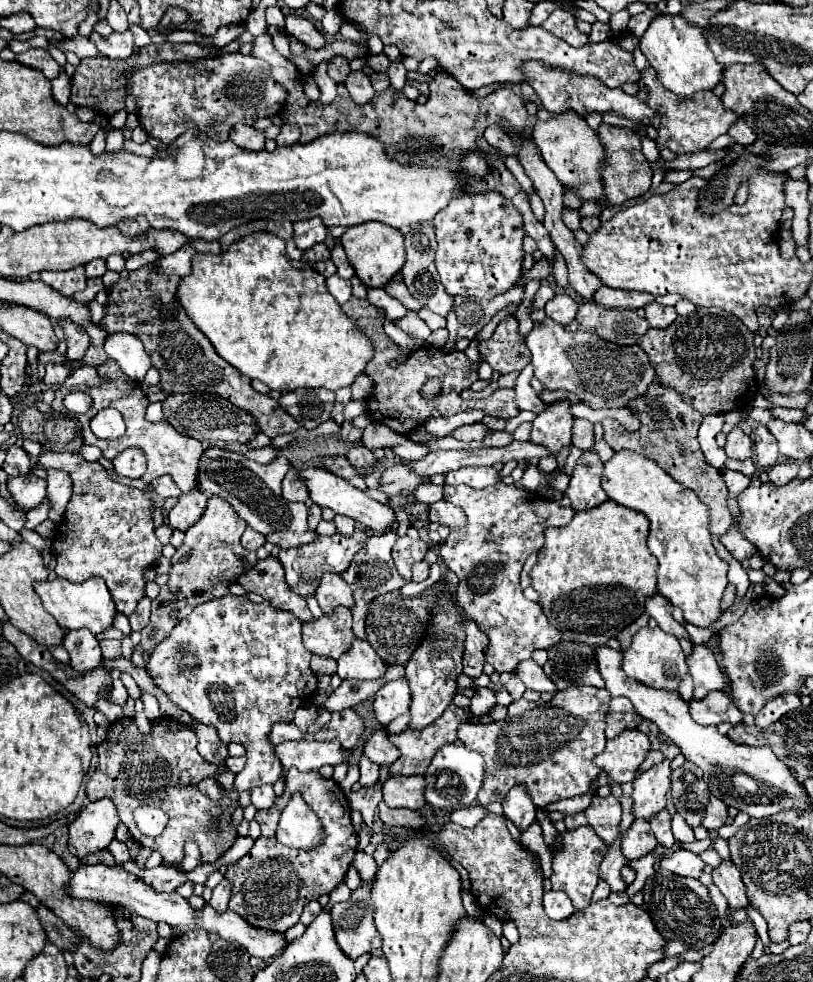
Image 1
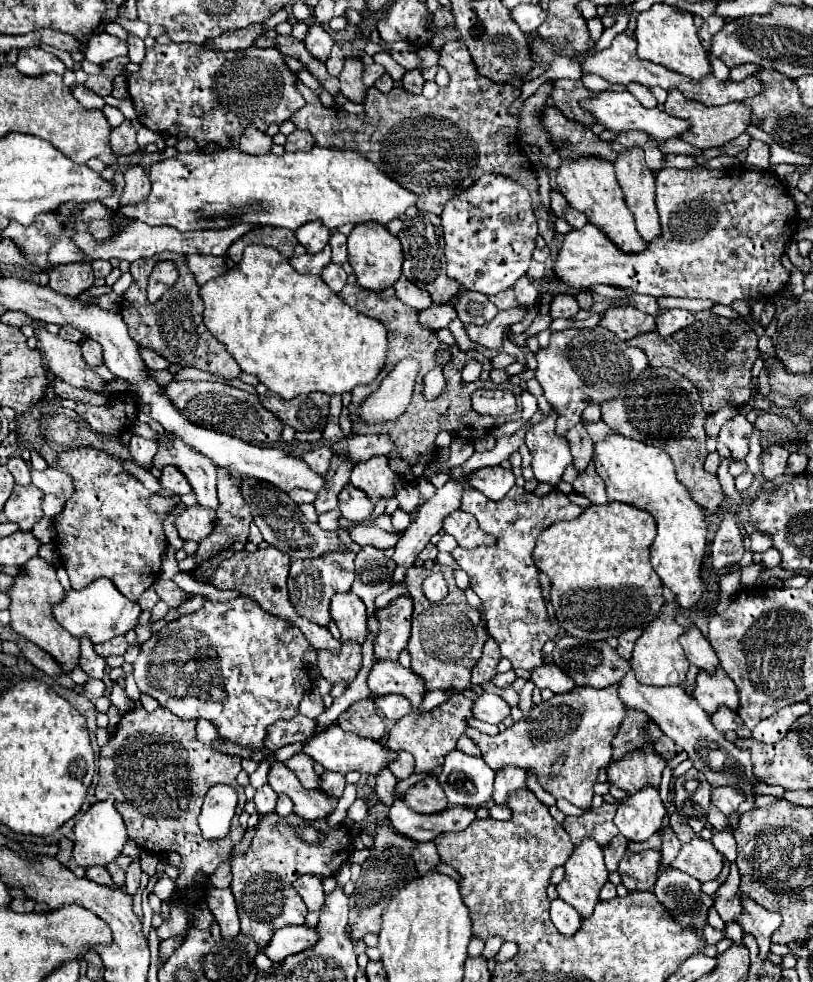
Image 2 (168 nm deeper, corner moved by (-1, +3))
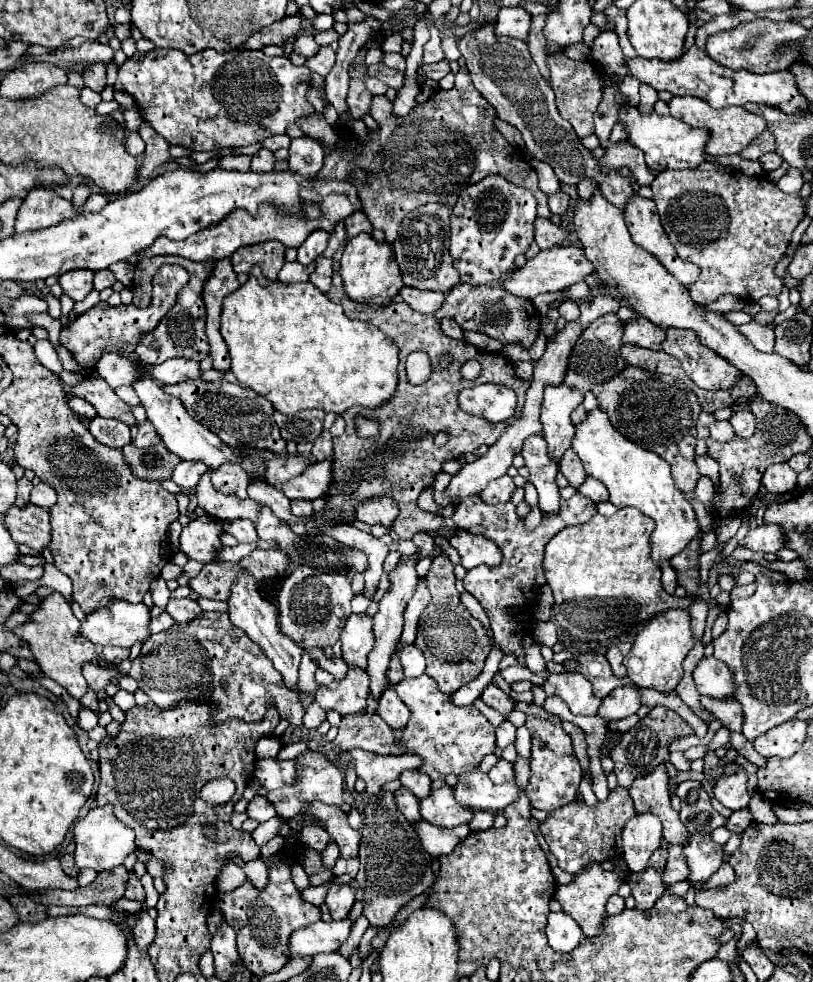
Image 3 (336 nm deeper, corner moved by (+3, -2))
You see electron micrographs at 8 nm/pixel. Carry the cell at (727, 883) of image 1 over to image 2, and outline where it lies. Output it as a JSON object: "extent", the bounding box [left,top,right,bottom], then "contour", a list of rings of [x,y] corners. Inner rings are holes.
{"extent":[739,899,781,959],"contour":[[[741,899],[743,903],[743,915],[739,917],[739,925],[745,933],[753,935],[759,945],[759,957],[767,959],[769,947],[771,947],[771,935],[781,925],[781,915],[767,911],[765,907],[757,905],[751,899]]]}

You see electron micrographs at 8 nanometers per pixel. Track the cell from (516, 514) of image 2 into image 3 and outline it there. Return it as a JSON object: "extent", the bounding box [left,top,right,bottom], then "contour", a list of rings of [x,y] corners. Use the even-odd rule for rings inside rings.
{"extent":[453,492,595,664],"contour":[[[575,492],[569,500],[561,500],[561,508],[557,514],[543,514],[541,524],[535,530],[525,528],[525,518],[519,518],[515,512],[515,504],[497,504],[489,506],[479,496],[471,496],[469,500],[463,500],[455,512],[453,522],[459,522],[459,526],[465,526],[473,534],[481,534],[495,542],[499,550],[503,552],[503,562],[497,568],[491,566],[477,566],[469,570],[463,578],[465,590],[473,594],[483,610],[489,616],[491,632],[493,632],[493,644],[507,656],[515,654],[517,664],[525,664],[525,646],[523,638],[531,634],[531,618],[529,610],[533,600],[537,598],[537,590],[545,584],[543,576],[543,550],[545,544],[563,528],[587,522],[595,514],[595,502]]]}

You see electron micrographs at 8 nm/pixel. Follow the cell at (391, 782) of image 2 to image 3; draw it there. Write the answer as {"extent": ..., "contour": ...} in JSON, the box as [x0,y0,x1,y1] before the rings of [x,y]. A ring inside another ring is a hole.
{"extent":[395,788,421,822],"contour":[[[399,788],[395,792],[395,804],[397,804],[397,810],[409,820],[409,822],[417,822],[421,818],[419,814],[419,808],[417,808],[417,798],[405,790],[405,788]]]}

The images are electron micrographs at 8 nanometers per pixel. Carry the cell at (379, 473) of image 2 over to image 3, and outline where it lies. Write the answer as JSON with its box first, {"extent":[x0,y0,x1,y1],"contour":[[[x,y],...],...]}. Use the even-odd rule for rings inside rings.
{"extent":[355,494,399,526],"contour":[[[387,494],[369,500],[359,500],[359,504],[355,506],[355,518],[365,524],[391,526],[397,514],[399,514],[397,502]]]}

